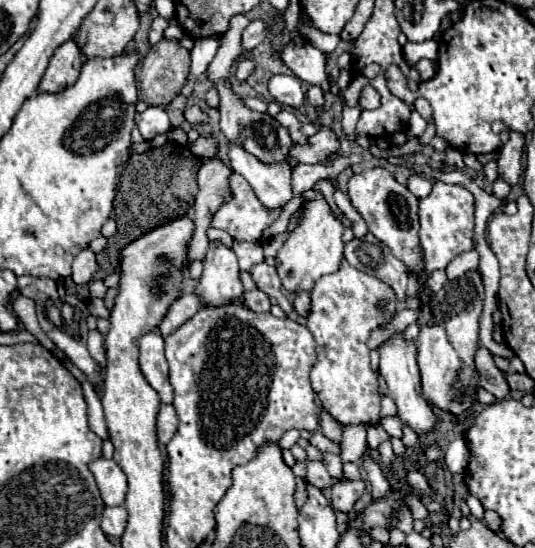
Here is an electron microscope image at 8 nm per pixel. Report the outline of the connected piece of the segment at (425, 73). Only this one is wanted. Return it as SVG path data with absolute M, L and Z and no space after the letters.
M420 60L414 68L420 72L422 80L430 80L434 76L434 72L436 72L436 62L434 60Z

